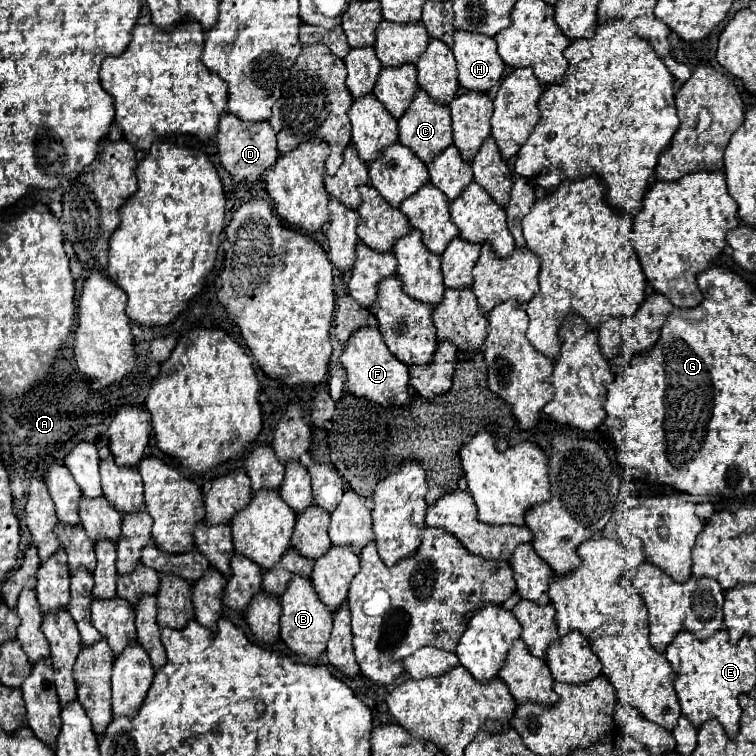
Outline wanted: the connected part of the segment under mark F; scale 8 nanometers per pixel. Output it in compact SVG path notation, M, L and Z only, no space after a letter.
M378 328L356 330L346 342L346 350L340 356L342 366L348 372L348 390L380 408L406 408L410 406L410 374L408 366L402 364L384 344Z

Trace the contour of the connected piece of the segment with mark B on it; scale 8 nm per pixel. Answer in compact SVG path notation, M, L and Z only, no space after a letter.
M294 576L290 580L288 590L282 594L280 604L282 604L280 638L286 642L286 646L296 656L302 656L306 660L316 660L326 650L326 642L328 642L330 630L332 630L332 614L316 596L316 590L312 588L310 580L306 580L302 576Z

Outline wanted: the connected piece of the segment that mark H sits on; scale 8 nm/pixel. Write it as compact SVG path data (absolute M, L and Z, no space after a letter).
M456 32L452 52L458 62L458 82L466 90L490 92L500 82L506 66L498 56L492 38L472 32Z

